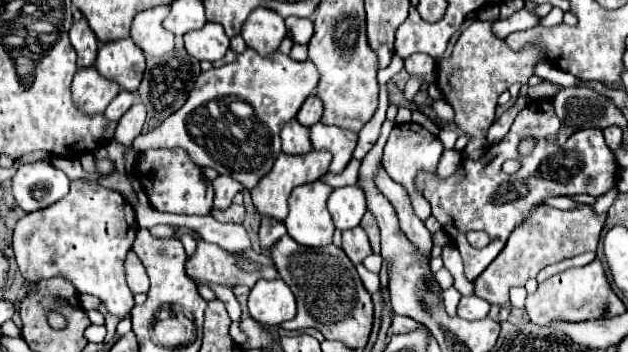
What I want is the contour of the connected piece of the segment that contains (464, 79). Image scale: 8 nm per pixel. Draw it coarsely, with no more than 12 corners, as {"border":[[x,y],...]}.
{"border":[[474,19],[436,85],[470,137],[464,159],[480,159],[498,97],[528,83],[548,53],[512,51]]}

